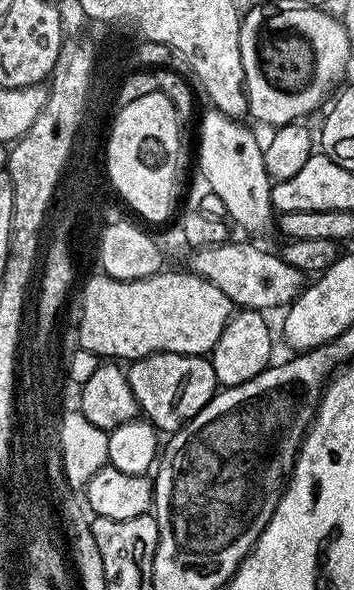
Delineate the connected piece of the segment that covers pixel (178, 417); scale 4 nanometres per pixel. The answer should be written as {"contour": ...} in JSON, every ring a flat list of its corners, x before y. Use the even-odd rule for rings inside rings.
{"contour":[[155,352,131,361,126,375,143,419,160,434,171,434,186,426,186,422,200,413,218,391,214,366,207,355]]}

